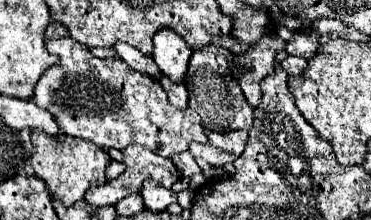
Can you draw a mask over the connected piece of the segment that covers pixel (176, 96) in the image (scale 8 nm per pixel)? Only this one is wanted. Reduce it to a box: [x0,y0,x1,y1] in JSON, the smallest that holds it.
[160,75,188,109]

